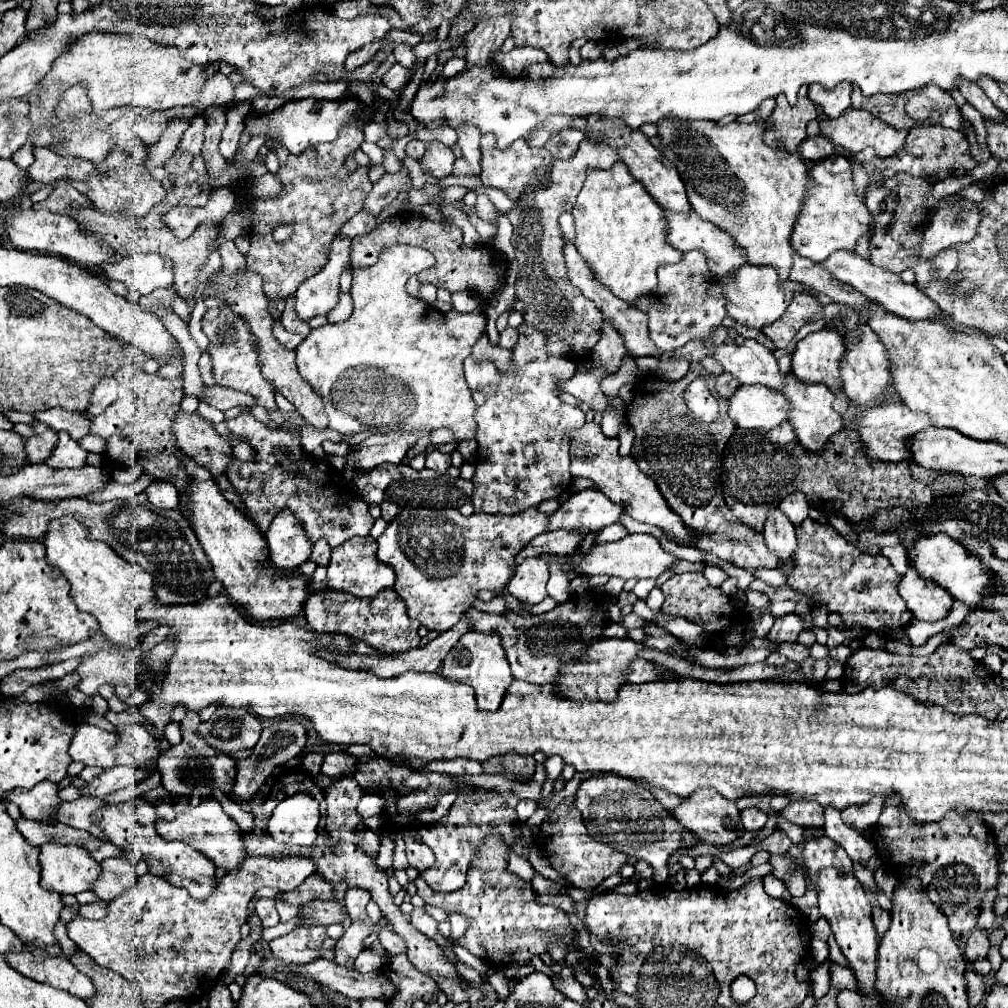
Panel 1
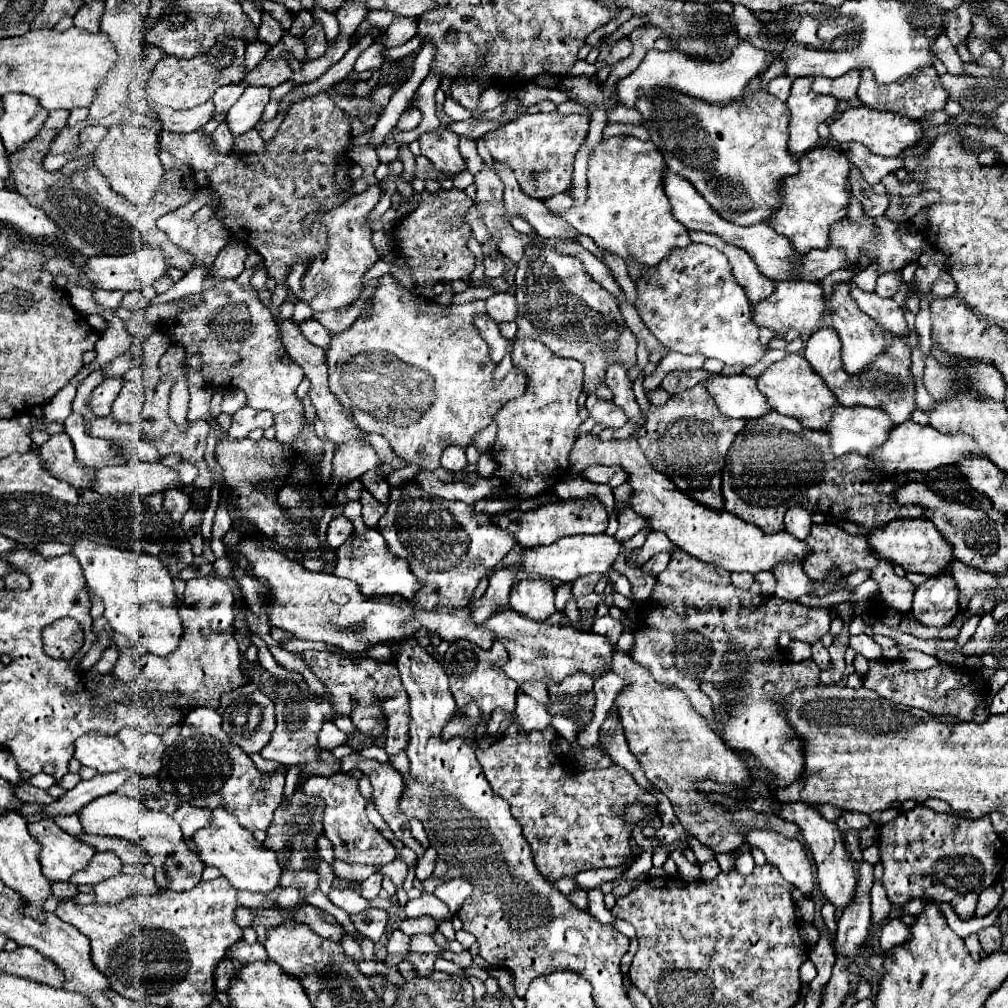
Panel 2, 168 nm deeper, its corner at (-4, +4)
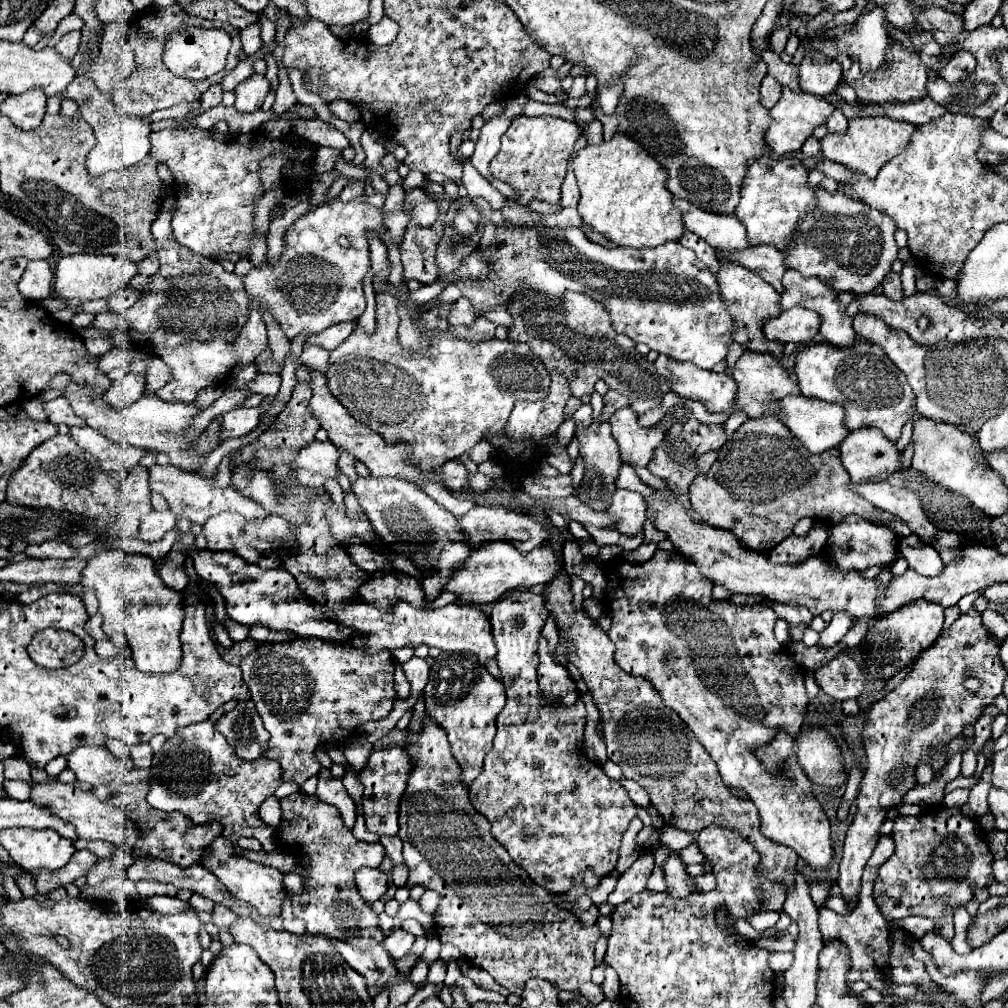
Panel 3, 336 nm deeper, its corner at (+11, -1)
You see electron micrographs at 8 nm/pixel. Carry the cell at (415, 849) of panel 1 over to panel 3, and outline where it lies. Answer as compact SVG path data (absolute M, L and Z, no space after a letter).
M388 746L382 750L374 750L370 754L368 766L364 768L364 772L360 772L360 782L364 784L362 808L370 832L388 836L398 834L398 806L408 782L408 772L412 772L412 760L408 760L404 746Z

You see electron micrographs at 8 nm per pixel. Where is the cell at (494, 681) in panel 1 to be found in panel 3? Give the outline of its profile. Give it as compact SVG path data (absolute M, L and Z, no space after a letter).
M442 652L432 660L430 680L424 688L426 694L426 714L436 720L436 724L446 732L452 756L460 764L460 782L470 786L472 780L482 772L484 756L492 750L492 740L496 736L496 716L504 708L506 696L500 680L492 678L484 664L472 654L448 654Z

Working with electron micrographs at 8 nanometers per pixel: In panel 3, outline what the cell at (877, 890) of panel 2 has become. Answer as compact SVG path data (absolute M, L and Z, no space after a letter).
M886 834L880 838L880 842L876 844L876 850L874 854L870 856L866 868L864 868L864 874L862 874L862 890L860 890L860 898L856 908L842 916L842 914L836 914L828 908L822 908L820 910L820 932L824 934L824 940L842 940L848 950L850 950L850 958L852 958L852 974L850 974L850 982L856 982L856 980L866 980L872 988L880 990L884 996L890 994L890 986L894 984L892 982L892 976L890 976L890 948L892 948L892 926L888 924L888 920L882 916L874 896L872 896L872 886L874 886L874 880L878 876L878 870L880 866L894 854L894 840L892 840L892 834Z

